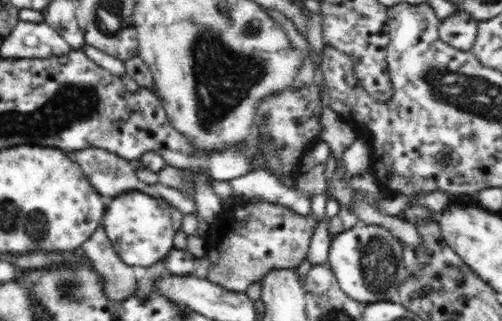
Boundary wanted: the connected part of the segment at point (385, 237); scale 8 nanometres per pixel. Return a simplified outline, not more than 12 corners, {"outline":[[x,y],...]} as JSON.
{"outline":[[387,228],[331,237],[328,261],[351,299],[399,301],[404,247]]}

